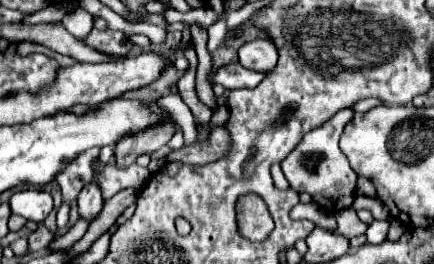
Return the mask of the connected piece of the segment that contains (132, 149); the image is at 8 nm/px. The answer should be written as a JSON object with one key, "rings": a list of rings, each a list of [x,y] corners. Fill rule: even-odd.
{"rings":[[[168,119],[168,121],[162,121],[160,125],[156,125],[152,129],[146,129],[142,133],[138,133],[138,135],[124,137],[114,147],[116,167],[126,169],[136,161],[136,157],[150,155],[150,153],[158,151],[160,147],[164,147],[170,141],[174,131],[176,131],[176,123],[172,123],[172,119]]]}

